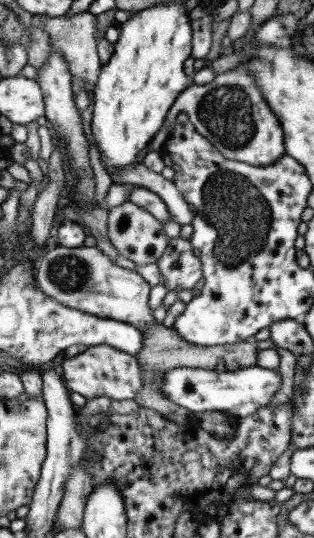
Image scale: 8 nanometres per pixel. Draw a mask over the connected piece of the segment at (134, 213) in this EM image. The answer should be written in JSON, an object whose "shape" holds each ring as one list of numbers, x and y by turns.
{"shape":[[127,201,107,211,106,235,111,245,115,247,117,254,133,262,136,266,155,263,163,254,168,243,168,237,163,231,163,224,149,212]]}

